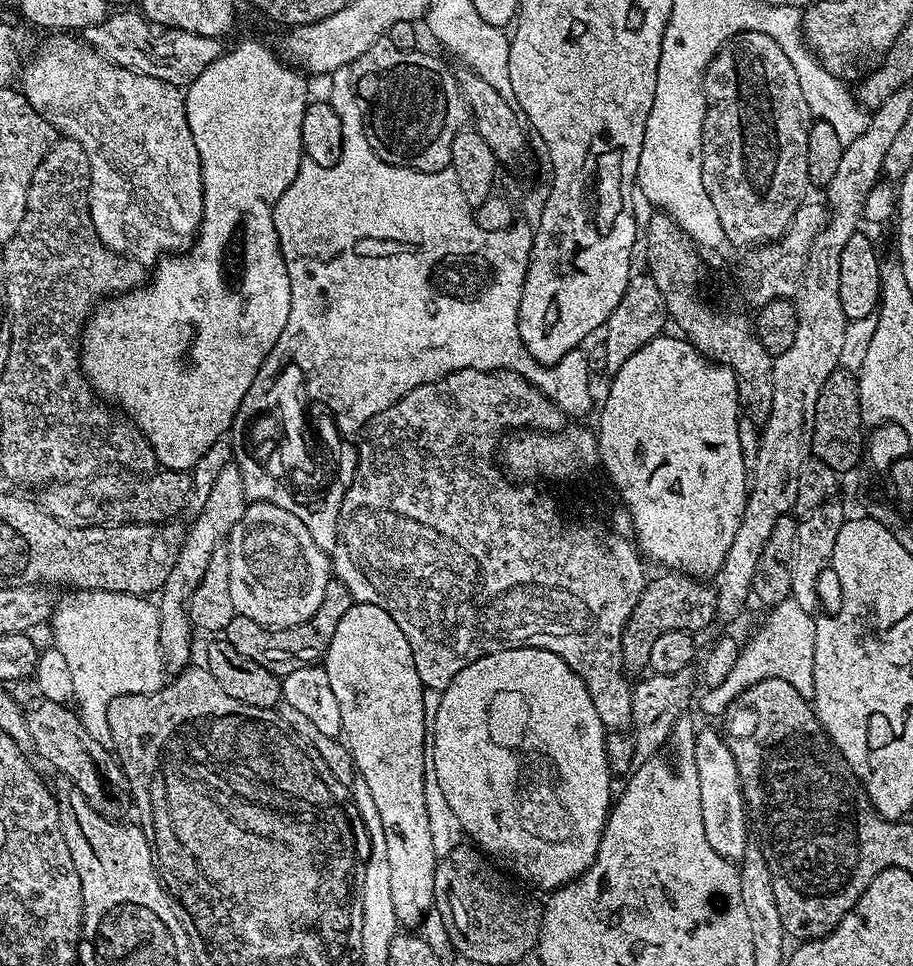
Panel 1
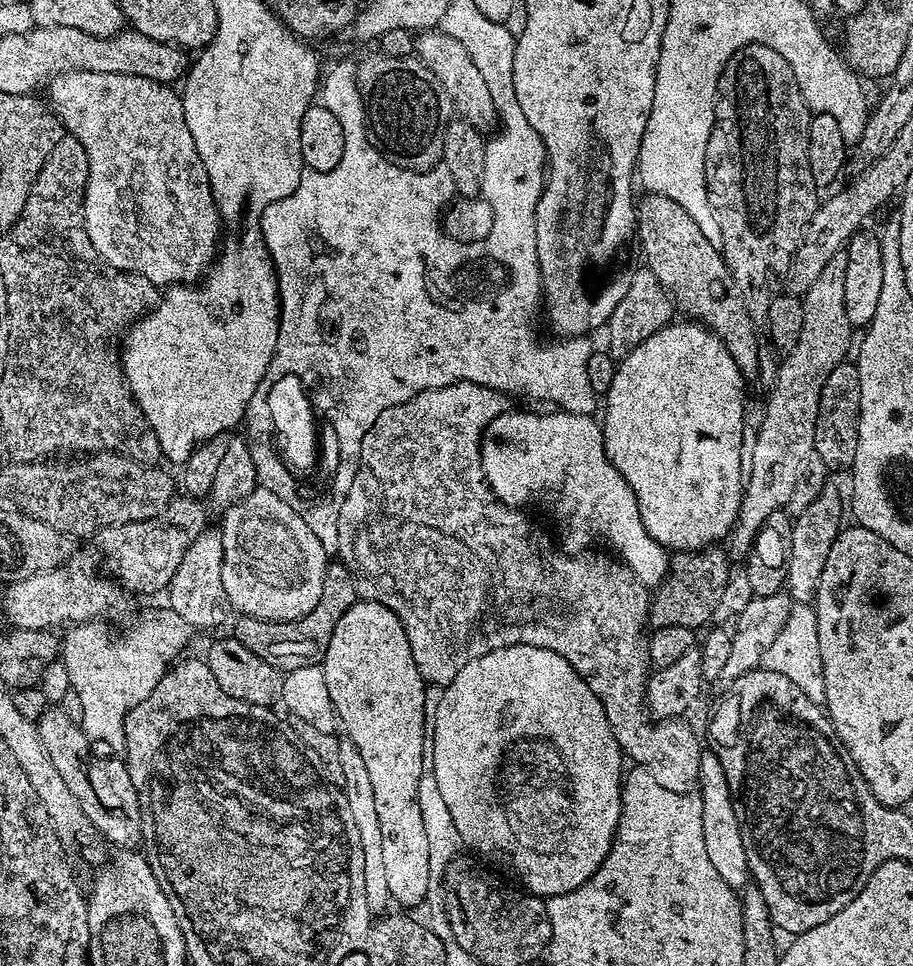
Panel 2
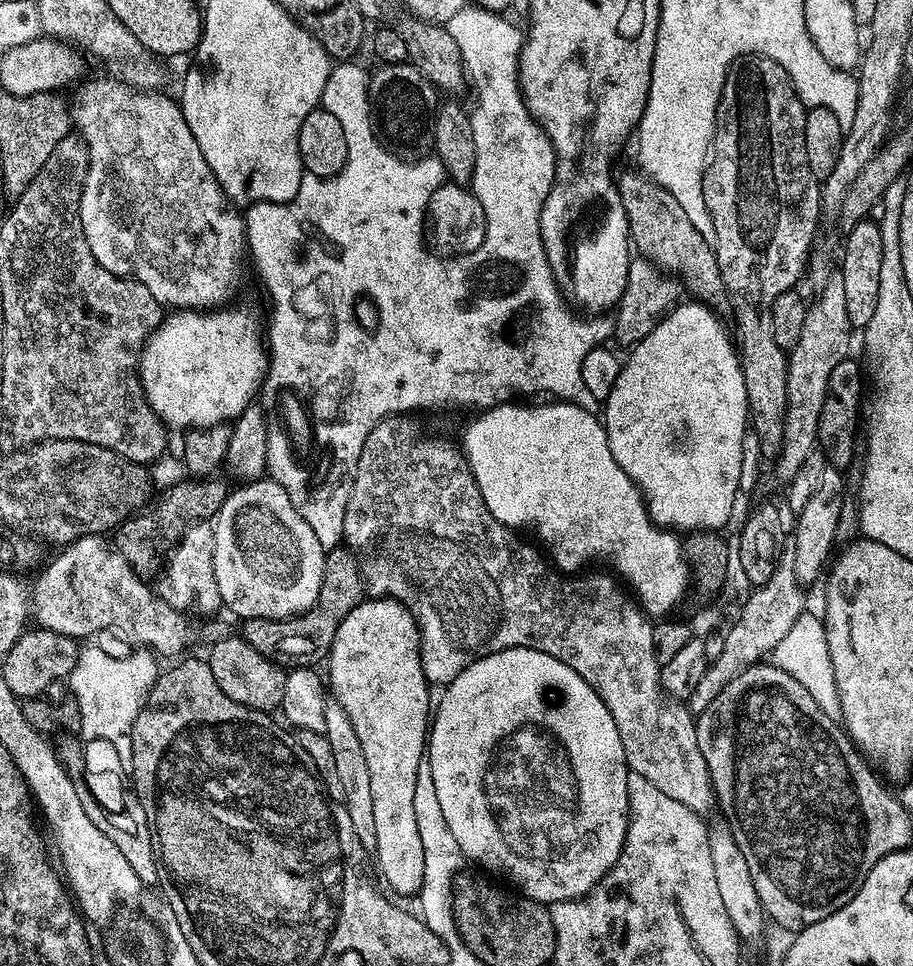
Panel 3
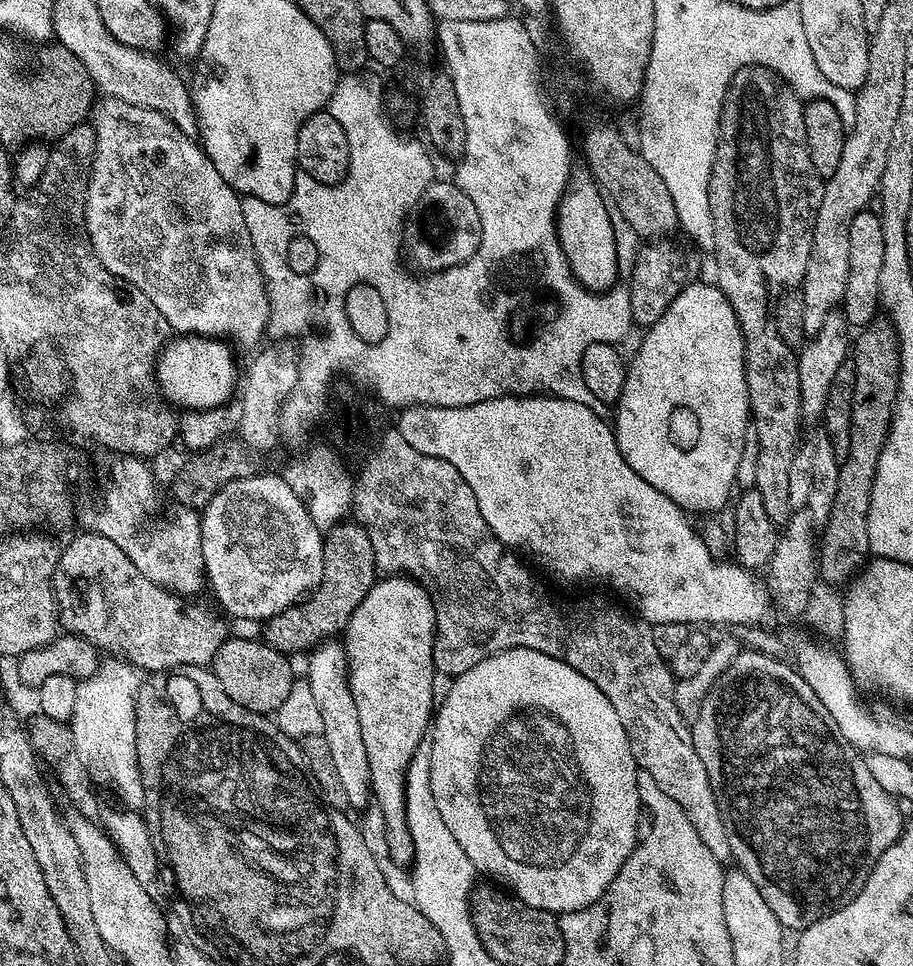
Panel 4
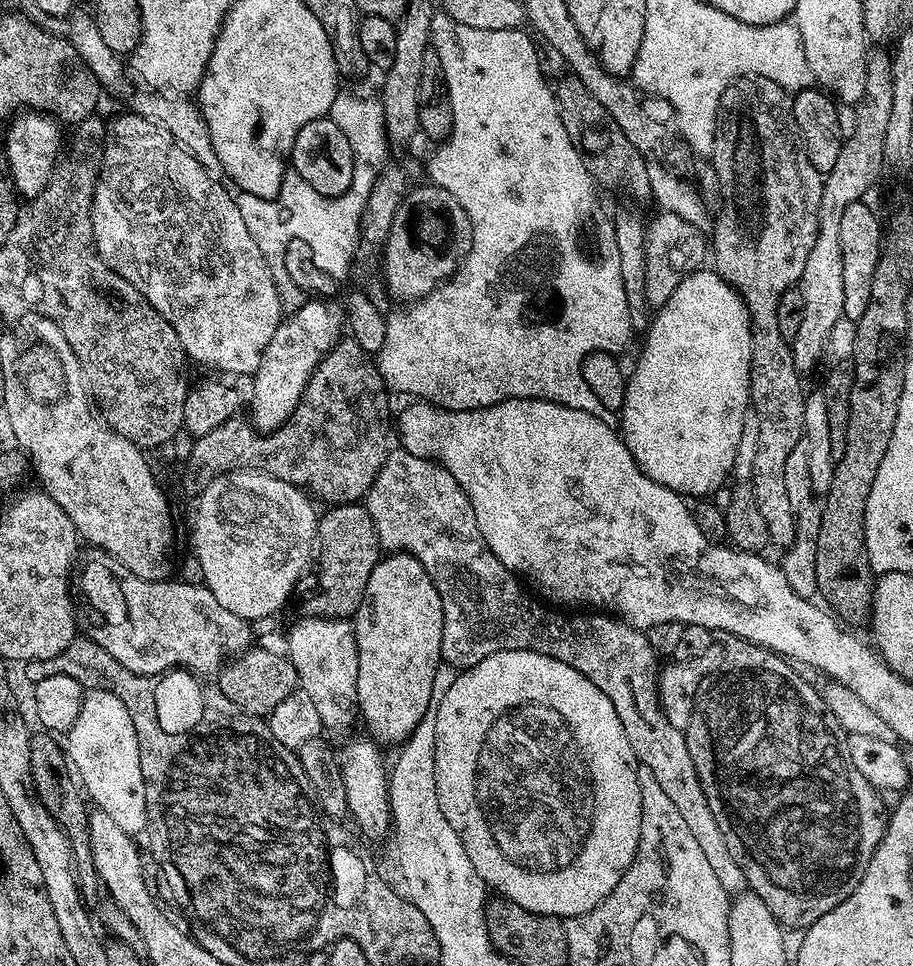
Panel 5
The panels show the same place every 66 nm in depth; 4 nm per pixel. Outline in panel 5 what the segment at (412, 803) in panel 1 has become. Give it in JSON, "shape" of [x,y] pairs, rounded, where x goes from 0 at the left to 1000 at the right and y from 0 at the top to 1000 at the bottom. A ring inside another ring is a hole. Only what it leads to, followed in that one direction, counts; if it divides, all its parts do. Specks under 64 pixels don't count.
{"shape":[[[446,571],[422,575],[410,586],[405,602],[401,602],[401,615],[388,639],[390,672],[392,673],[392,731],[394,741],[407,753],[406,765],[417,772],[437,772],[462,747],[462,743],[474,732],[473,715],[475,698],[483,690],[484,673],[484,619],[475,602],[467,594],[458,578]]]}

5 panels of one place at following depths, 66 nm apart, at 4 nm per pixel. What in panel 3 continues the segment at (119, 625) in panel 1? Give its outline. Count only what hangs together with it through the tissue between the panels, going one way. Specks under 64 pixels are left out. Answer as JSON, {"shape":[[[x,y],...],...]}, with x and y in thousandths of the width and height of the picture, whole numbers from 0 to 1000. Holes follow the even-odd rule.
{"shape":[[[105,667],[97,671],[89,670],[81,694],[72,702],[77,718],[84,724],[85,735],[89,736],[87,761],[97,762],[101,766],[115,766],[136,789],[145,786],[145,753],[158,734],[158,727],[171,708],[173,699],[173,683],[165,674],[141,675],[145,675],[141,679],[122,679],[116,672]]]}

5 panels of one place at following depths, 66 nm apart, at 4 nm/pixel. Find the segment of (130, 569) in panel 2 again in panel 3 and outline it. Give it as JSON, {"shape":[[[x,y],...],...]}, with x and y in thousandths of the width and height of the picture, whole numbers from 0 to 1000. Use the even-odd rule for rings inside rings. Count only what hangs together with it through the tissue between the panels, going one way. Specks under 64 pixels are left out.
{"shape":[[[200,495],[180,513],[180,526],[184,529],[184,547],[179,547],[171,538],[149,538],[153,536],[141,536],[131,543],[126,552],[126,566],[131,568],[131,572],[142,582],[142,586],[148,588],[154,594],[162,594],[162,591],[171,584],[171,563],[175,563],[179,559],[192,561],[197,558],[203,547],[208,540],[223,540],[229,536],[235,535],[237,530],[243,524],[243,520],[250,514],[252,501],[245,497],[237,497],[238,495]]]}

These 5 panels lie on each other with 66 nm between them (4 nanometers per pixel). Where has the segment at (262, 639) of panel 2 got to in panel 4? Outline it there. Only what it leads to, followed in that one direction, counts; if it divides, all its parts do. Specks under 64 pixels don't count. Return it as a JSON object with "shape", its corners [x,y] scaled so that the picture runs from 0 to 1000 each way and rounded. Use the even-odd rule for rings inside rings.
{"shape":[[[373,540],[354,552],[353,598],[336,619],[320,628],[300,636],[288,643],[287,661],[289,666],[312,677],[336,676],[338,673],[371,659],[380,650],[388,631],[396,627],[396,619],[414,599],[414,589],[410,582],[410,569],[399,547],[389,540]]]}

